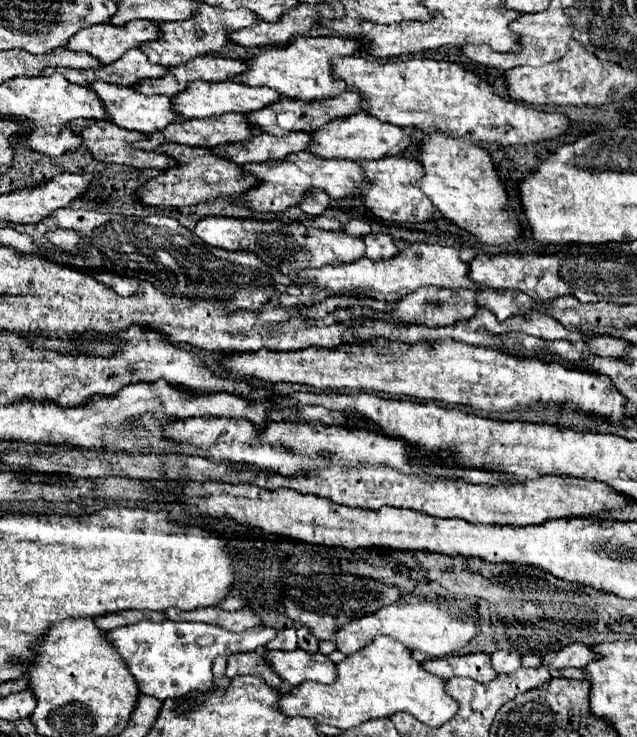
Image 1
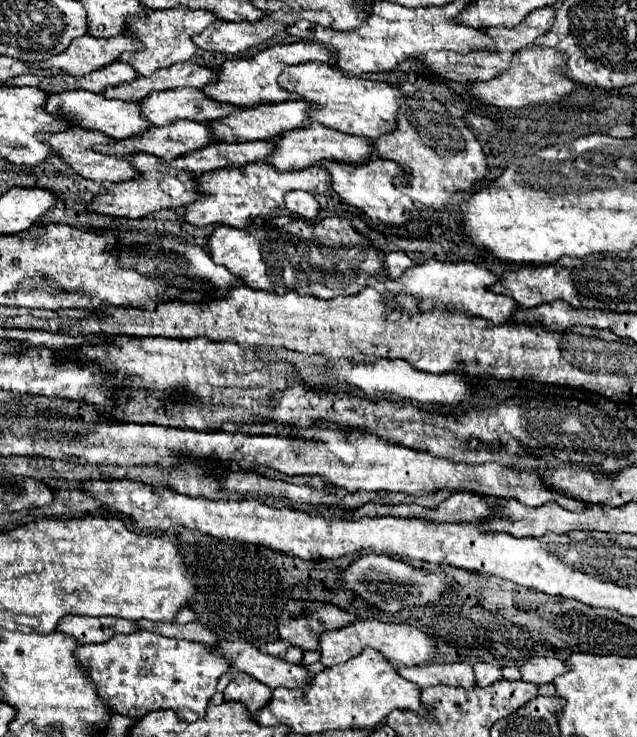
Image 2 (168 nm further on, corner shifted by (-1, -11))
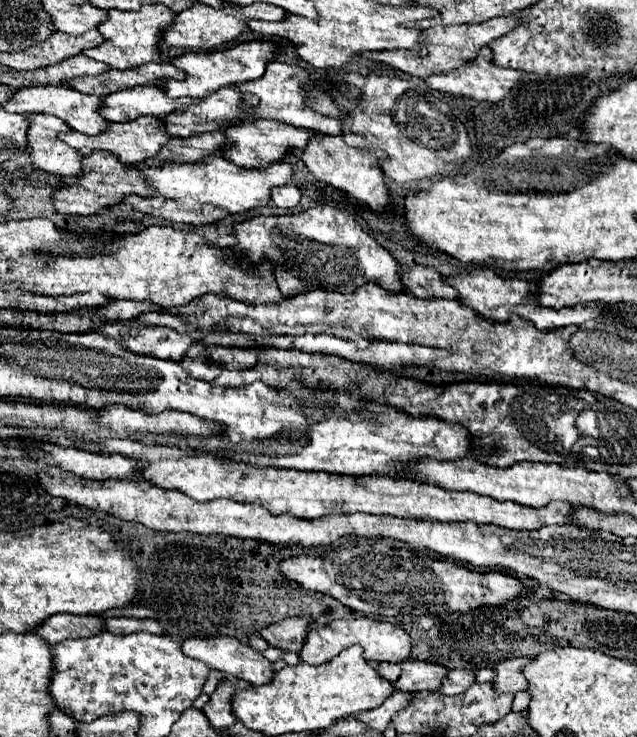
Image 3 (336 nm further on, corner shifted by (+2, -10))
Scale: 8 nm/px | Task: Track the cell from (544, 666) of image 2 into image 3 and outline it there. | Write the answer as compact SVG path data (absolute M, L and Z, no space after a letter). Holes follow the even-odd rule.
M510 658L510 660L494 666L494 672L496 672L496 676L492 680L494 692L496 694L516 694L518 690L526 690L528 682L522 676L520 668L528 662L530 662L530 658Z

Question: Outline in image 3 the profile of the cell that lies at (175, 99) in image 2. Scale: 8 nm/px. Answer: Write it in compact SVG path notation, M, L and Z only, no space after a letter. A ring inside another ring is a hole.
M132 86L126 90L116 90L114 94L106 94L102 98L106 108L102 106L102 114L110 118L110 122L128 122L138 116L166 116L180 108L180 104L190 104L198 100L172 100L168 98L160 86Z

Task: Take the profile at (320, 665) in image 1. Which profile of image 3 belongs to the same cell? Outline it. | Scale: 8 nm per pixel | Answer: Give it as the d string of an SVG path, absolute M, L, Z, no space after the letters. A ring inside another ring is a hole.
M222 636L222 638L188 638L188 640L182 642L182 652L186 656L190 656L190 658L202 660L204 664L208 664L214 670L220 670L224 674L242 678L242 680L246 680L246 682L250 682L254 686L266 684L274 676L272 662L268 662L260 652L256 652L248 644L242 644L236 638L226 638L226 636Z

